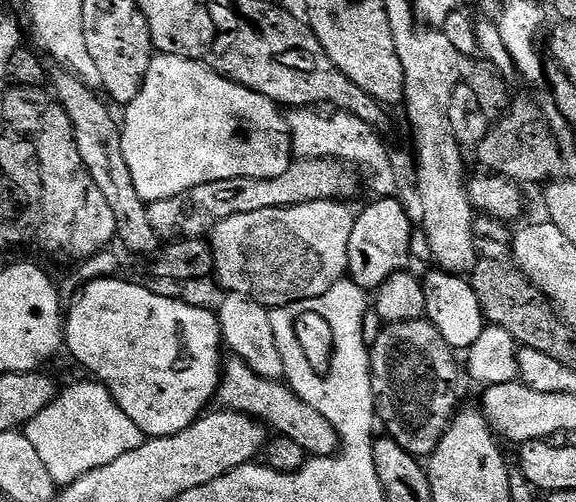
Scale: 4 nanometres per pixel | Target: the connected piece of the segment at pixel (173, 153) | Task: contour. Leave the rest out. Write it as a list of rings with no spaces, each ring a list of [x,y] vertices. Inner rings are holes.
[[[157,53],[153,57],[150,68],[146,72],[146,80],[142,84],[142,92],[138,92],[138,96],[134,96],[134,100],[128,106],[123,107],[120,135],[122,136],[122,152],[126,156],[126,168],[130,168],[134,188],[138,188],[138,196],[143,198],[145,203],[166,200],[170,196],[178,196],[203,182],[282,176],[282,172],[286,172],[286,168],[294,160],[292,138],[288,135],[288,120],[282,113],[281,107],[277,106],[275,102],[271,102],[266,96],[262,96],[242,84],[231,82],[228,78],[223,78],[221,74],[214,72],[202,62],[195,62],[189,58],[174,56],[173,54]]]

